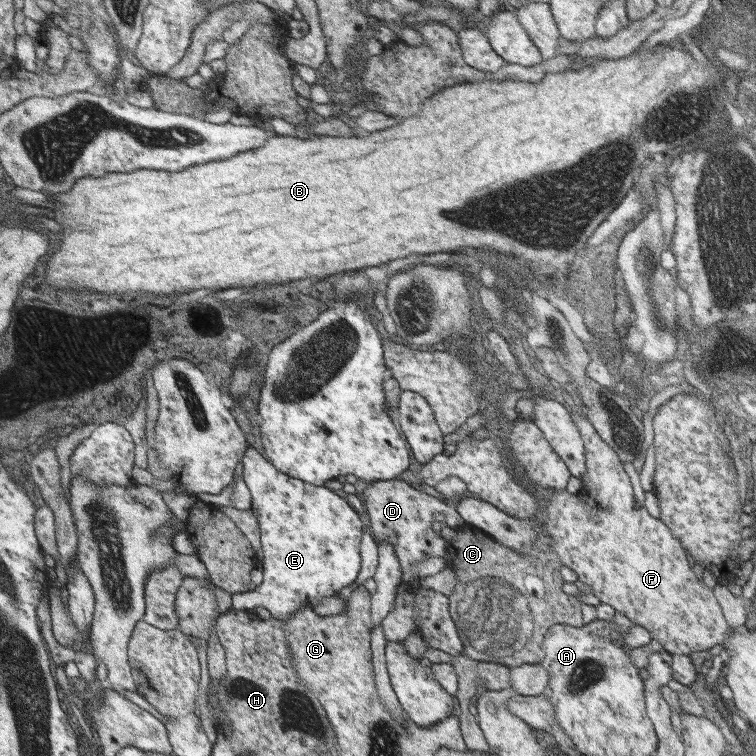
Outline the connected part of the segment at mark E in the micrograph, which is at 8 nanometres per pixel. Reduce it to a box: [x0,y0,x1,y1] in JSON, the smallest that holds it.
[233,447,361,619]

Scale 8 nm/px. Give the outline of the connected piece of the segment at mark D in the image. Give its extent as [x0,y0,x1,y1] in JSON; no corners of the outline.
[362,479,445,585]

